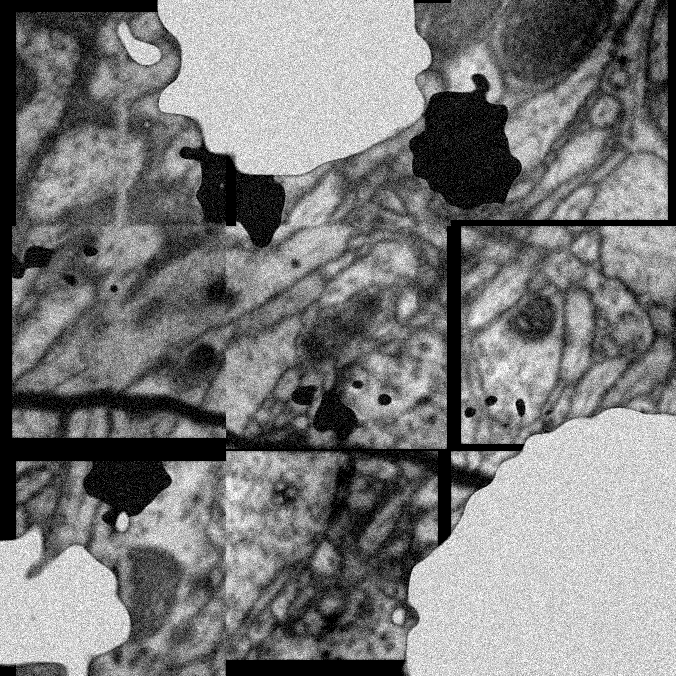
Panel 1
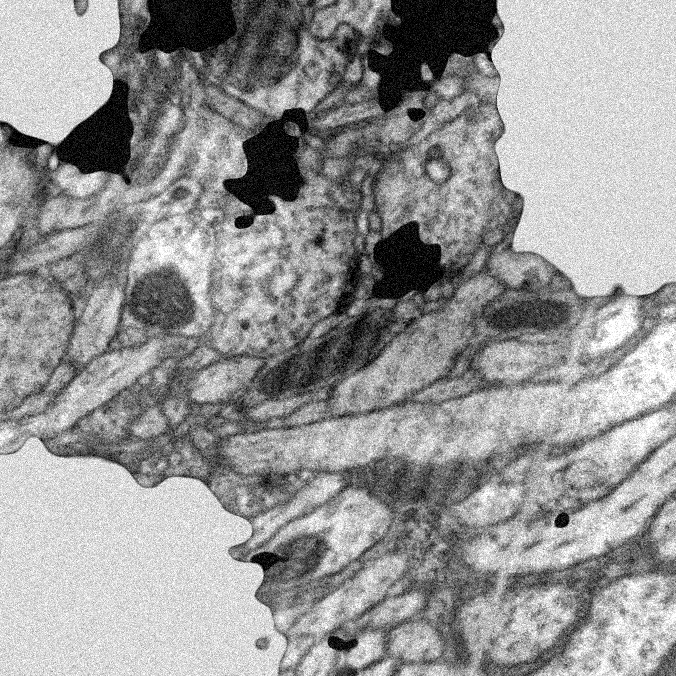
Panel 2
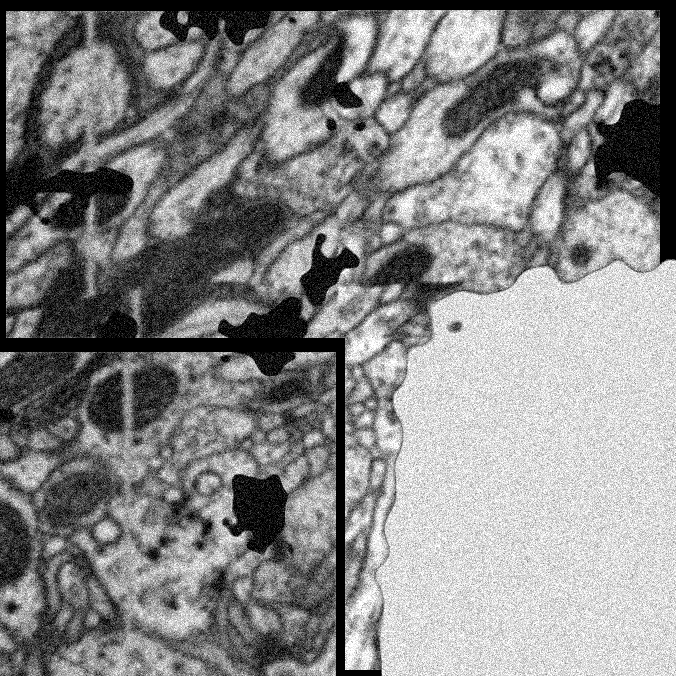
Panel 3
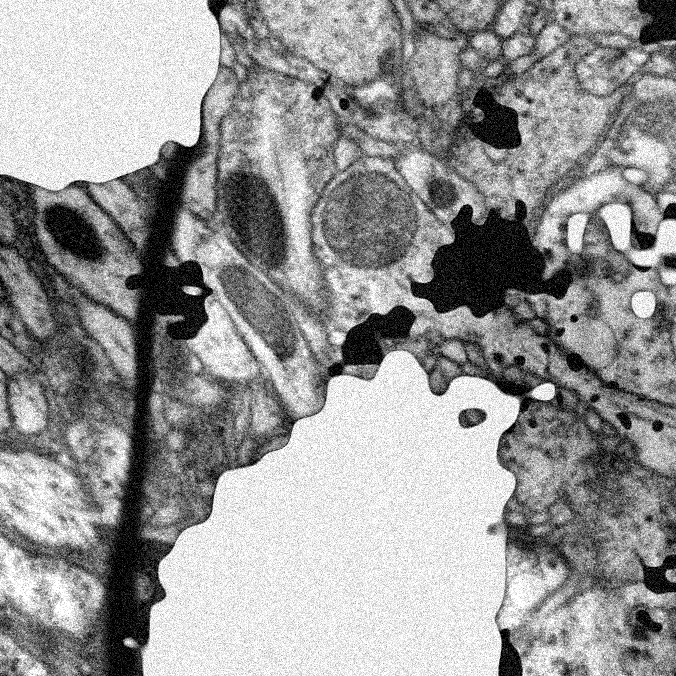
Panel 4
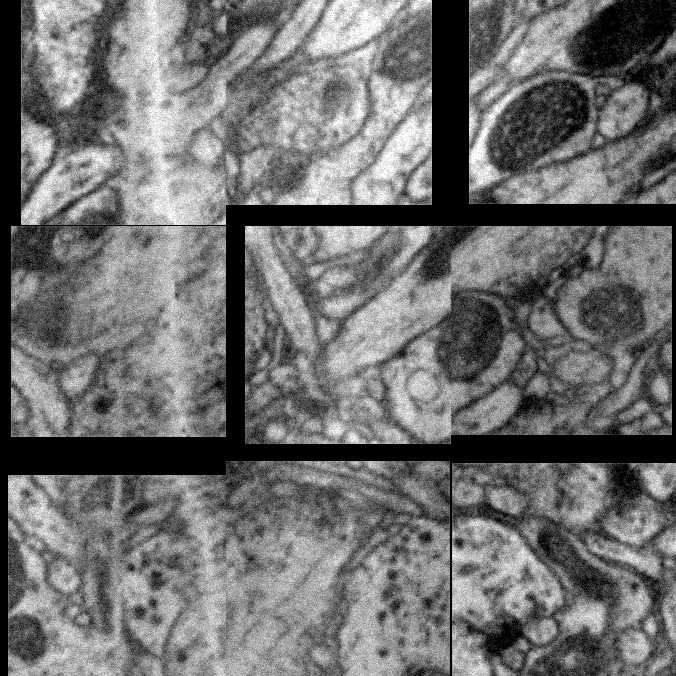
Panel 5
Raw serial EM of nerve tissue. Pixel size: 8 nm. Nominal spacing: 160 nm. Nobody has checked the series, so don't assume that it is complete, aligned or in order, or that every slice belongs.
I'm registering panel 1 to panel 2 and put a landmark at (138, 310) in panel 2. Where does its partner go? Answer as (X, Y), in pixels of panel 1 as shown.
(545, 310)

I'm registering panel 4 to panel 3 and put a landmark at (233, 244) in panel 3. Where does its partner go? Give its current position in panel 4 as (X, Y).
(189, 395)

